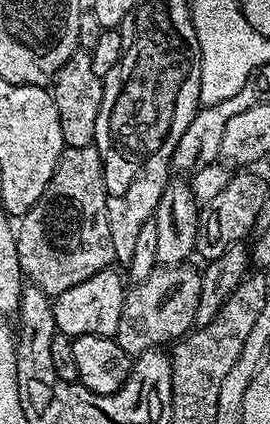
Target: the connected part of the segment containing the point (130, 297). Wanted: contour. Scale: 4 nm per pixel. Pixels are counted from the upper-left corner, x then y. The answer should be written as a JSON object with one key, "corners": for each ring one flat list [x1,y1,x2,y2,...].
{"corners":[[191,264,156,268,144,282,134,283,126,291,115,341,125,348,127,354,138,356,183,338,196,325,201,284,202,273,198,269,195,271]]}

